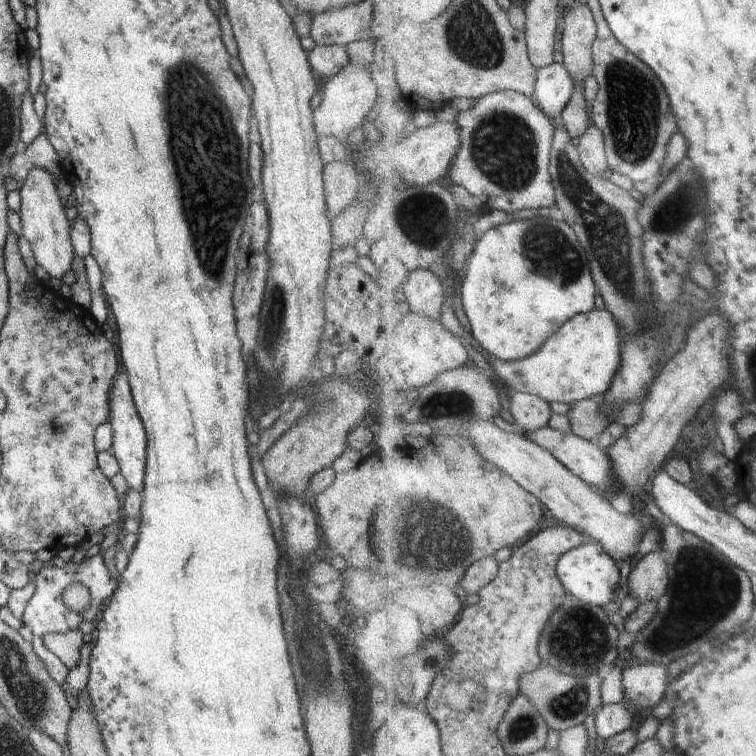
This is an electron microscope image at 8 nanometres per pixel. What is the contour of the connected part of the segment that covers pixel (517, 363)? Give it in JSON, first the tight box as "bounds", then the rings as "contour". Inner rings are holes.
{"bounds":[490,308,623,404],"contour":[[[607,308],[582,313],[569,320],[544,347],[522,360],[507,361],[490,356],[498,377],[515,392],[538,395],[550,402],[573,404],[600,398],[612,387],[623,361],[622,328]]]}

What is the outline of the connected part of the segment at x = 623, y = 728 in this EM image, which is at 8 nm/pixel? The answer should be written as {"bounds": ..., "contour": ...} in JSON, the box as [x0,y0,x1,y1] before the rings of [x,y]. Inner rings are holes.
{"bounds":[596,702,634,741],"contour":[[[625,702],[604,705],[596,716],[597,734],[605,741],[630,730],[632,726],[634,726],[634,716],[626,708]]]}

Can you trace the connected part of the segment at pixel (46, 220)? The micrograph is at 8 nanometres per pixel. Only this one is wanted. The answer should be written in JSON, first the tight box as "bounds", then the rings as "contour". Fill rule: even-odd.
{"bounds":[21,167,75,286],"contour":[[[34,167],[30,169],[26,180],[21,184],[21,218],[23,236],[30,242],[32,252],[38,265],[50,276],[50,284],[57,286],[62,283],[62,276],[72,268],[75,250],[69,237],[71,213],[60,203],[56,193],[56,179],[46,169]]]}

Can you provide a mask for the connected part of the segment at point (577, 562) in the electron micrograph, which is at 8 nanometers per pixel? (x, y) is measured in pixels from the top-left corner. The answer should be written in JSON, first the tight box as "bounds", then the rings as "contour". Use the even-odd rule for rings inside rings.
{"bounds":[557,540,622,606],"contour":[[[596,540],[567,552],[557,566],[557,574],[561,576],[565,587],[574,596],[588,604],[606,606],[619,600],[622,594],[622,569],[620,562],[614,560],[609,552]]]}

